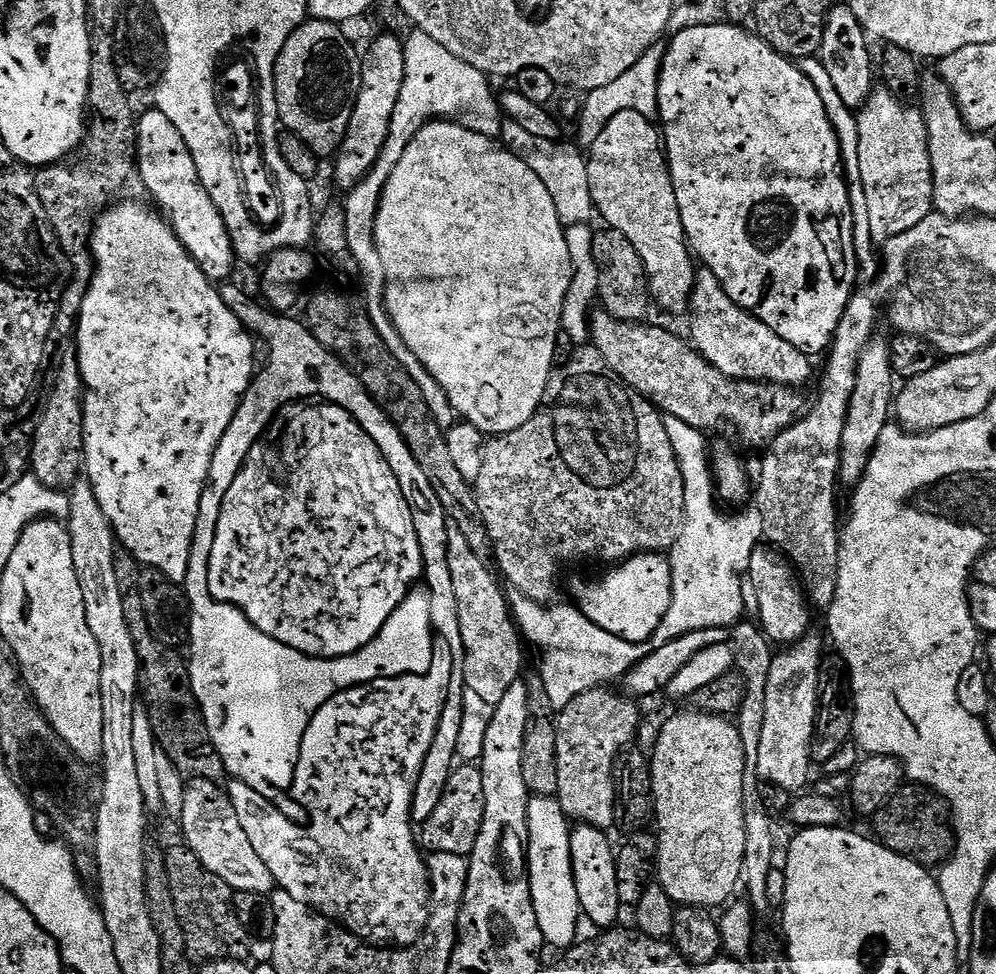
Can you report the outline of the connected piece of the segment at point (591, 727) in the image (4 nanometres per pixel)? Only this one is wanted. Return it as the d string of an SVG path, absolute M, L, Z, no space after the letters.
M601 686L591 688L586 694L574 698L565 708L559 709L556 718L556 765L558 766L558 790L556 796L569 821L576 824L589 824L595 828L611 829L616 824L616 787L612 777L612 768L616 765L616 757L629 747L628 744L636 736L640 728L640 708L635 699L621 694L619 691L607 692Z

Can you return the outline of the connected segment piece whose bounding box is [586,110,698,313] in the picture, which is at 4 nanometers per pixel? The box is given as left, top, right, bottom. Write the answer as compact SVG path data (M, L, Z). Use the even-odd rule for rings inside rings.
M623 110L607 122L598 140L587 149L586 159L596 212L607 227L626 234L634 250L638 250L638 258L642 258L648 275L651 299L668 312L687 313L698 264L684 237L661 129L636 110Z

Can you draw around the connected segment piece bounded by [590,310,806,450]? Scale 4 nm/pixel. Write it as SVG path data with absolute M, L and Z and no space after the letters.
M596 310L592 313L590 321L590 344L606 358L610 370L626 386L630 386L642 398L646 398L663 415L673 415L680 418L687 425L709 430L715 424L725 420L732 424L736 436L744 444L752 448L767 449L774 443L780 432L791 428L801 416L805 415L806 403L804 404L803 391L787 388L781 384L767 384L761 380L731 380L726 374L722 374L713 368L710 361L705 360L691 343L686 342L680 336L667 332L664 328L647 328L647 323L633 322L631 320L619 320L608 312Z

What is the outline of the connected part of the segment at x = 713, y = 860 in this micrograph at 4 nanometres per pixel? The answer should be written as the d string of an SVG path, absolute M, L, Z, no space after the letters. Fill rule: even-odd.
M687 711L670 717L661 726L656 736L656 749L650 752L654 828L660 842L655 879L666 890L673 905L716 910L733 899L732 891L744 874L743 744L737 725L731 719L710 712Z

